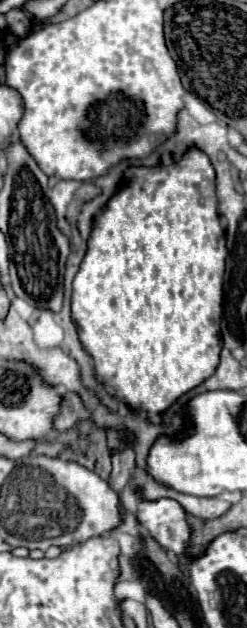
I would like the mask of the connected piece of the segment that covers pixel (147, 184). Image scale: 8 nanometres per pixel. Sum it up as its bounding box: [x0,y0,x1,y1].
[72,149,226,425]

